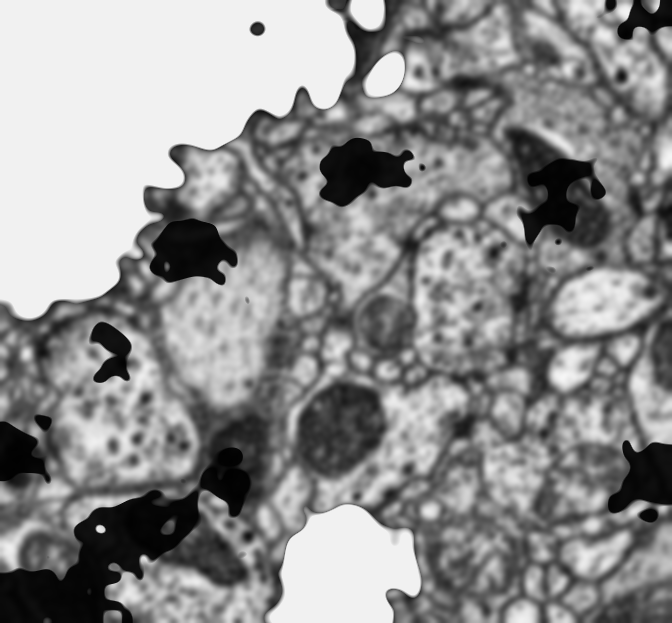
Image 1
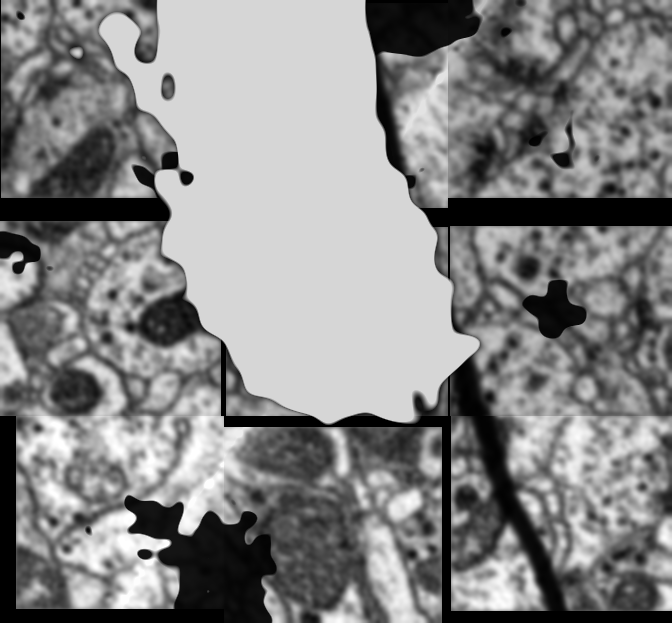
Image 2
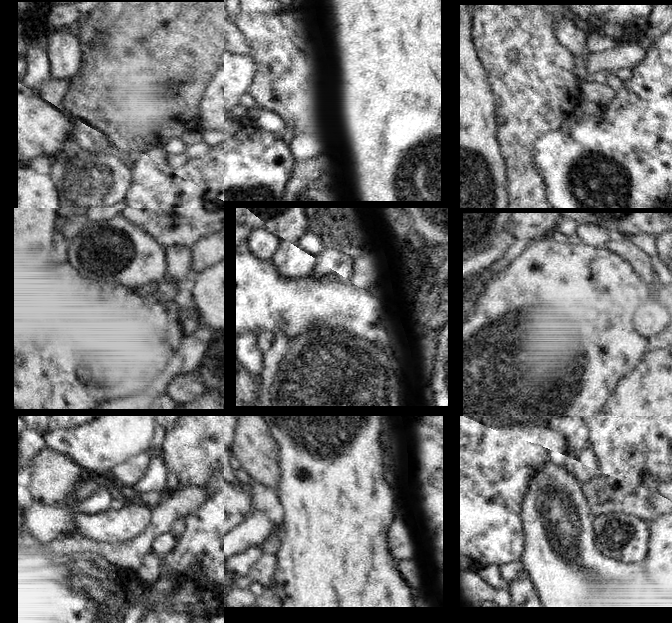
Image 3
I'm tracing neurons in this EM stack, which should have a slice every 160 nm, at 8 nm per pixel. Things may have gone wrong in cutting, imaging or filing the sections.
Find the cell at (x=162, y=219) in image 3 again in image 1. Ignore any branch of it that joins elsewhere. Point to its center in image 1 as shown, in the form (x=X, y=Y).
(x=469, y=280)

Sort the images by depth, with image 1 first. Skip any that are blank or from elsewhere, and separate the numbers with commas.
1, 2, 3

